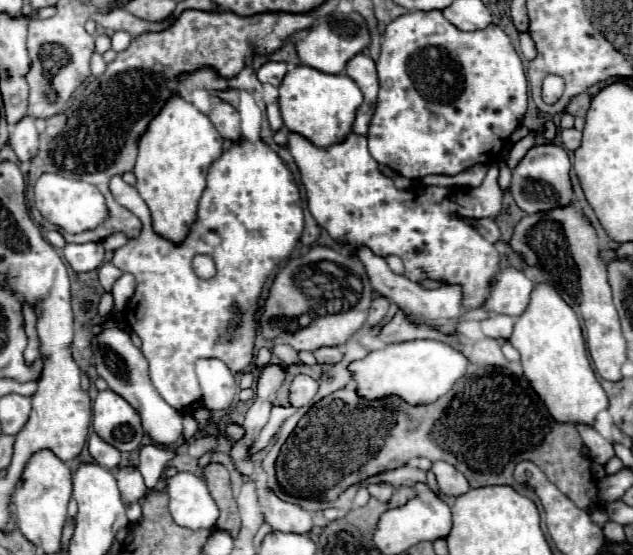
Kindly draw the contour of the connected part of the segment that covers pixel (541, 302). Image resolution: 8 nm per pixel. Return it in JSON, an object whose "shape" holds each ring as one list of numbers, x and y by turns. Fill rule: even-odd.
{"shape":[[543,283,533,289,529,307,515,323,509,341,521,353,525,379,537,391,553,419,559,423,593,425,597,413,607,409,609,399,591,369,579,319,551,285]]}

